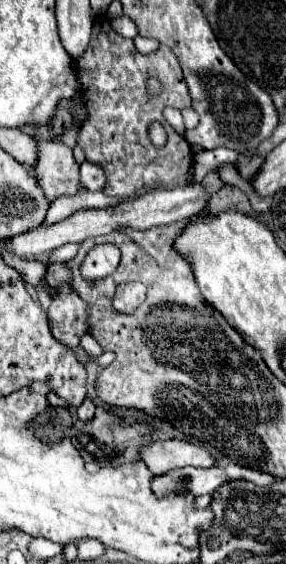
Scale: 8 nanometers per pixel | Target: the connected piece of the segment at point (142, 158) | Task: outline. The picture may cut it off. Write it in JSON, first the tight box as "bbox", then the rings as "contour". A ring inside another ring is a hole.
{"bbox":[76,21,192,195],"contour":[[[106,21],[104,25],[96,23],[96,39],[90,41],[86,53],[76,59],[78,79],[82,83],[84,101],[88,107],[88,119],[80,129],[78,145],[86,151],[86,159],[100,163],[108,173],[106,195],[132,195],[136,189],[146,185],[160,187],[184,187],[188,185],[188,167],[192,161],[192,147],[188,141],[178,135],[162,117],[166,101],[170,99],[186,99],[190,101],[188,87],[182,77],[182,69],[178,65],[176,55],[160,45],[154,53],[142,55],[136,51],[132,39],[124,39],[118,35]],[[156,77],[162,83],[162,95],[150,97],[146,107],[146,81]],[[152,123],[162,123],[166,129],[168,141],[162,149],[154,147],[148,137],[148,127]],[[166,163],[166,165],[158,165]]]}

